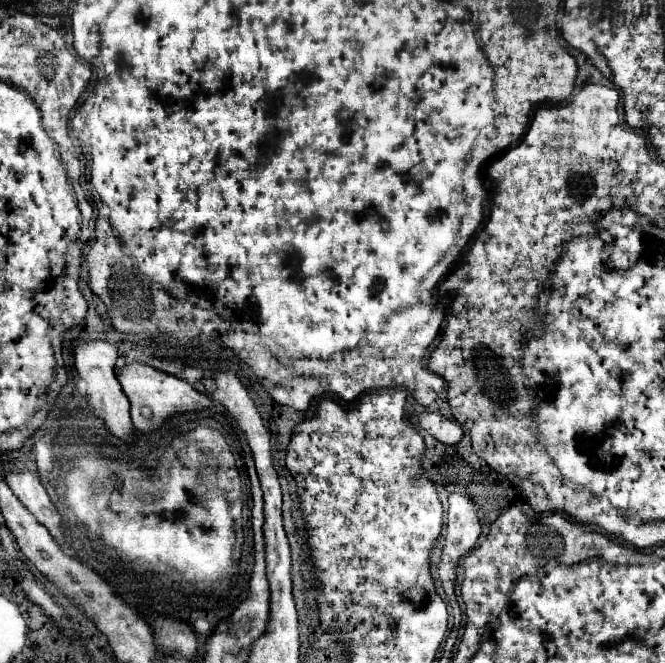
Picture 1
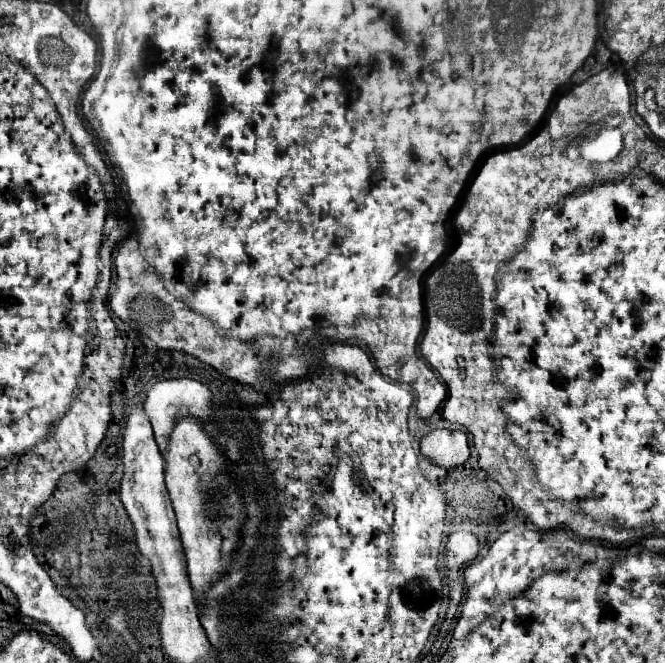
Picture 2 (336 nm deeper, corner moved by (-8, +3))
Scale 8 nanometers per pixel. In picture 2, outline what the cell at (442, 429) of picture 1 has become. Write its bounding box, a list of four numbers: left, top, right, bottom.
[420,428,468,466]

